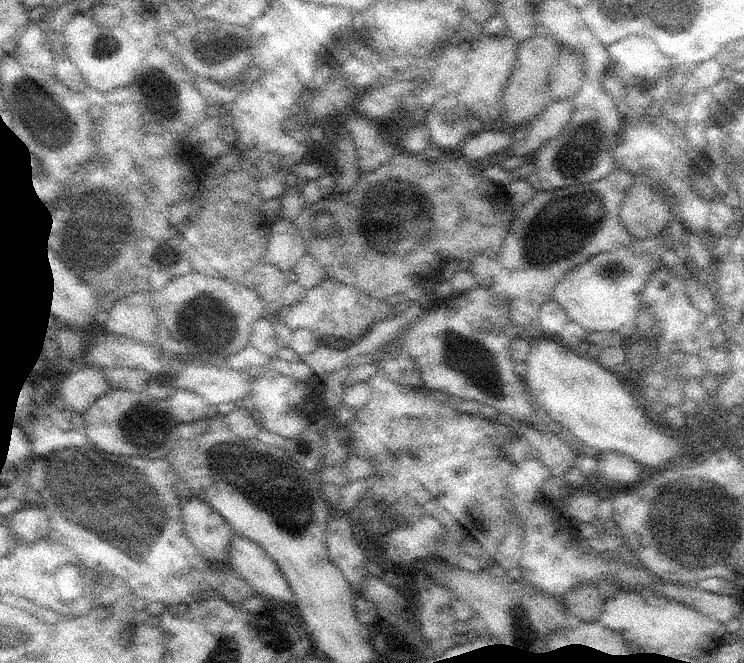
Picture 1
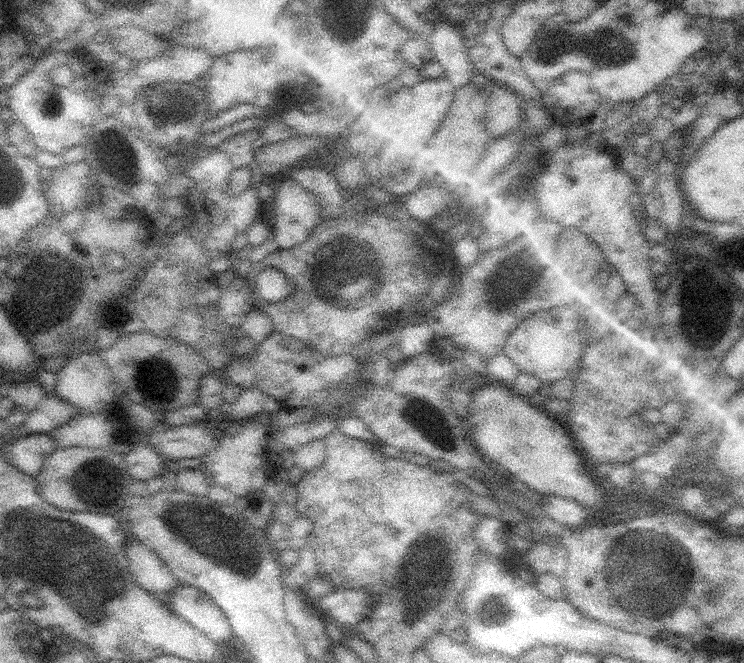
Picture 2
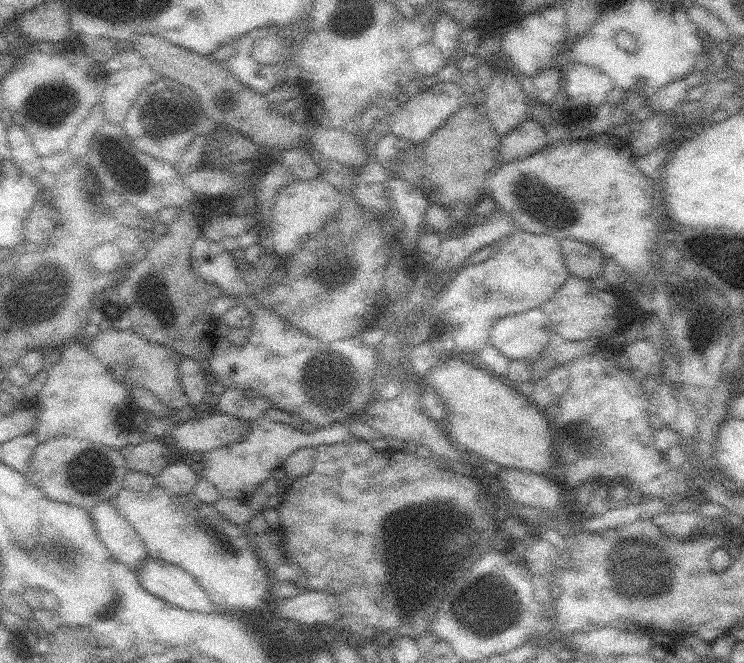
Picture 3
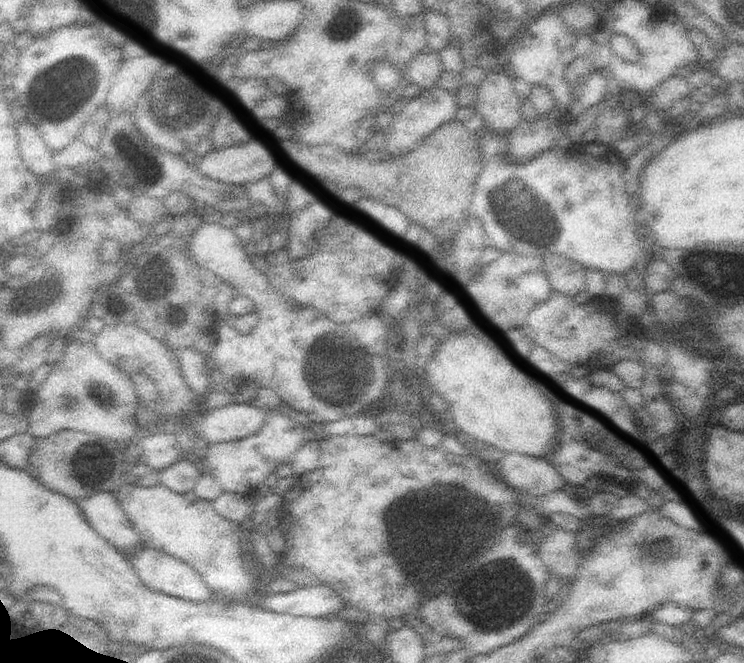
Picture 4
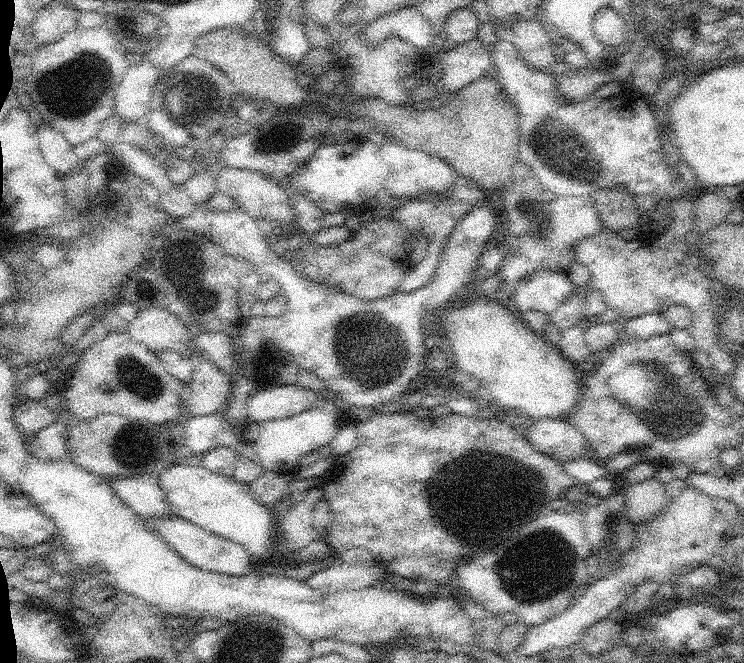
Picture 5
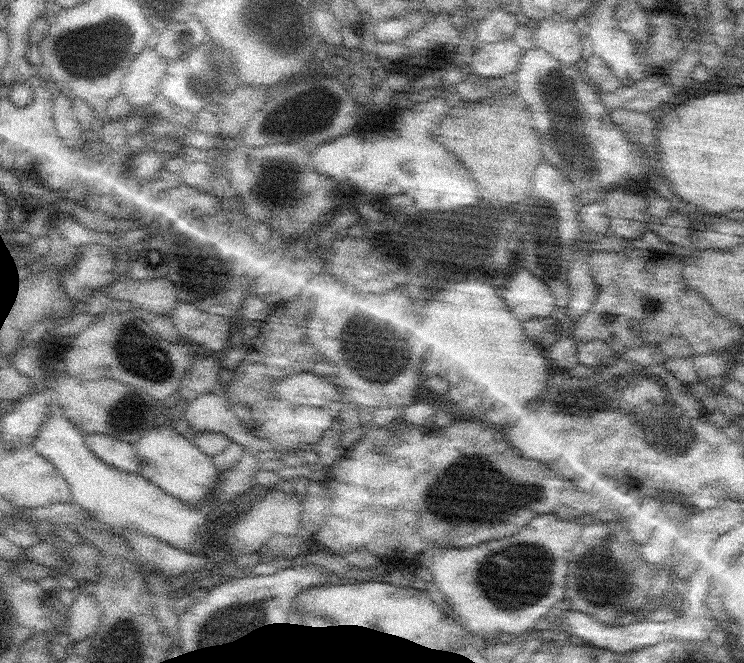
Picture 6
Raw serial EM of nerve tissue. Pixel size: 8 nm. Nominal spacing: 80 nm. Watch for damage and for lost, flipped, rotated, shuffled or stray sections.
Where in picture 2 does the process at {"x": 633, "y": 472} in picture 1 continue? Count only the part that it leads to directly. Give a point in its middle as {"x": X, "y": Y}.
{"x": 565, "y": 512}

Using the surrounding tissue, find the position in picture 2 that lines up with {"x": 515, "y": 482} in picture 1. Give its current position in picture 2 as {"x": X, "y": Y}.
{"x": 469, "y": 536}

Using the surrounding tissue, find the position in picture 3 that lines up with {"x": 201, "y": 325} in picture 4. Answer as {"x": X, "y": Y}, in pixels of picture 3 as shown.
{"x": 193, "y": 334}

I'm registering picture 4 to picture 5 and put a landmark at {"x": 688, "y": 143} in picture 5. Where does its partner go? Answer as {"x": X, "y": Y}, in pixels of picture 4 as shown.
{"x": 643, "y": 205}

